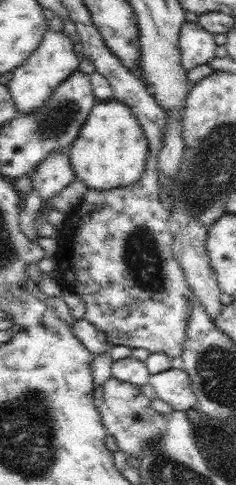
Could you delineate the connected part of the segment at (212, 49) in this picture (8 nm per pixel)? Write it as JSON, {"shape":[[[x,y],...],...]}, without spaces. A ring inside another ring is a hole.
{"shape":[[[201,21],[186,22],[181,33],[181,47],[186,69],[196,69],[214,61],[218,51],[217,34],[212,33]]]}

